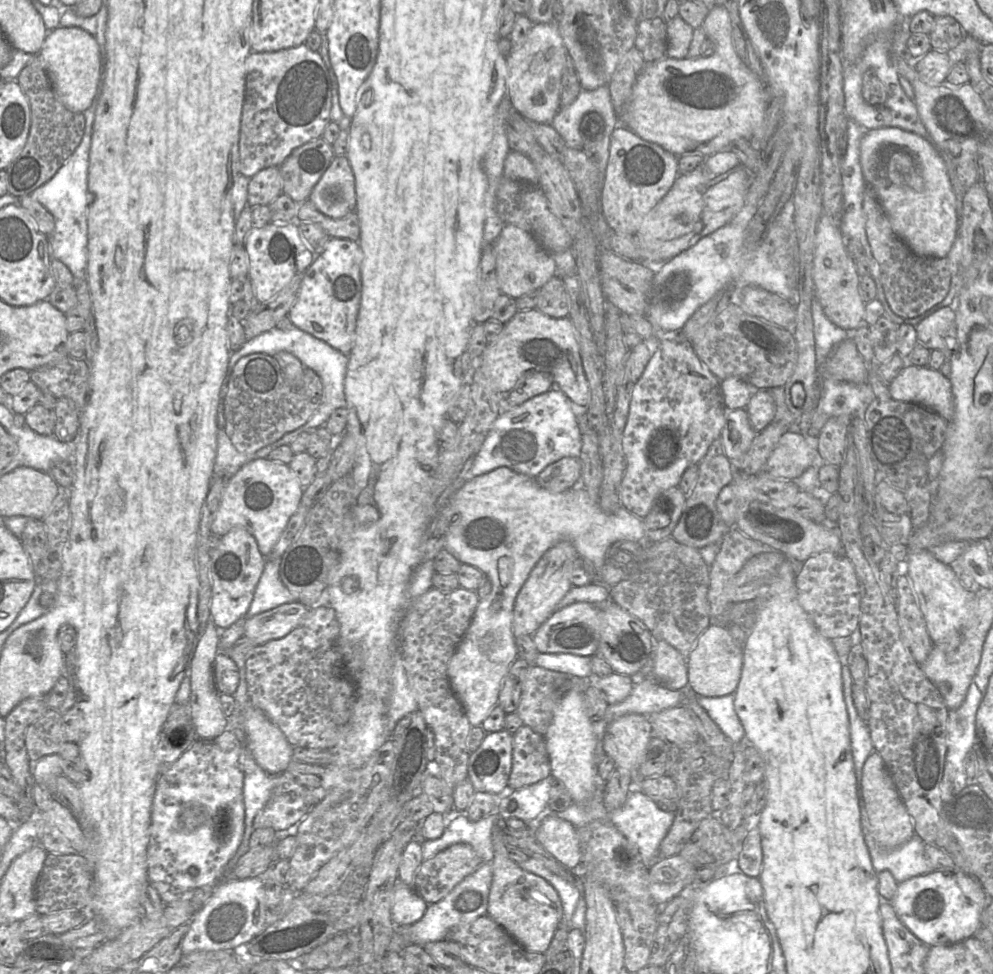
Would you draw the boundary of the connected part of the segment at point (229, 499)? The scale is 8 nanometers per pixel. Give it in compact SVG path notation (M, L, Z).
M269 458L251 461L229 478L220 505L213 514L211 532L224 536L234 527L242 527L255 538L261 554L267 558L289 519L297 512L303 490L289 465Z

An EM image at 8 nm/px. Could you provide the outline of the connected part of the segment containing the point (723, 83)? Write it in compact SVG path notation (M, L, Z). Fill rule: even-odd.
M716 4L710 8L702 28L706 38L714 42L715 52L709 57L674 59L664 56L655 62L645 63L620 118L622 125L639 137L658 144L678 157L687 154L706 157L729 149L729 145L737 139L752 140L763 126L768 105L765 81L749 68L733 47L732 21L725 4Z

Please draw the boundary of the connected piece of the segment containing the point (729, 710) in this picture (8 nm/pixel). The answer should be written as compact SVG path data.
M734 693L719 697L696 696L699 705L734 745L744 740L745 730L735 711Z

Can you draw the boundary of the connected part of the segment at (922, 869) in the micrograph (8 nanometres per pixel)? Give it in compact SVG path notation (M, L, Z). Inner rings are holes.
M861 797L858 798L858 803L861 830L869 850L872 865L877 873L887 870L891 872L898 883L901 883L912 877L934 871L925 857L926 843L916 834L897 848L887 849L882 847L871 833L870 820L864 800L861 801Z

